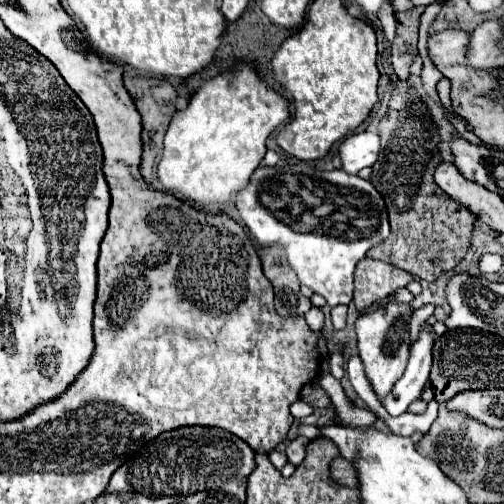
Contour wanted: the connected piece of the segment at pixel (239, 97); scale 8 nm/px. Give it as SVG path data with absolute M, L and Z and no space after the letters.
M238 65L236 69L210 79L190 97L190 103L184 111L174 113L164 137L164 155L158 163L158 181L162 183L166 193L178 197L184 203L202 207L222 207L230 203L236 193L240 193L250 183L252 173L260 167L266 155L268 135L286 119L286 99L268 89L250 65Z

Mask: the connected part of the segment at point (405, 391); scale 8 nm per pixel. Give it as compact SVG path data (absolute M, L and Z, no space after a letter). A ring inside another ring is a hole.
M422 329L416 343L410 345L410 359L402 379L382 401L390 415L402 415L404 411L408 411L410 403L420 399L432 367L432 345L434 345L432 333L428 329Z

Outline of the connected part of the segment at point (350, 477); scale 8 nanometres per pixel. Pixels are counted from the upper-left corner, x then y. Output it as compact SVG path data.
M336 457L330 463L330 477L332 477L334 483L338 483L342 487L356 487L358 481L356 481L356 475L354 473L356 473L354 467L348 461L340 459L340 457Z

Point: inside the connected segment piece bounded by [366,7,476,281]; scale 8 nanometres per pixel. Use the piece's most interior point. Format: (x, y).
(430, 233)

